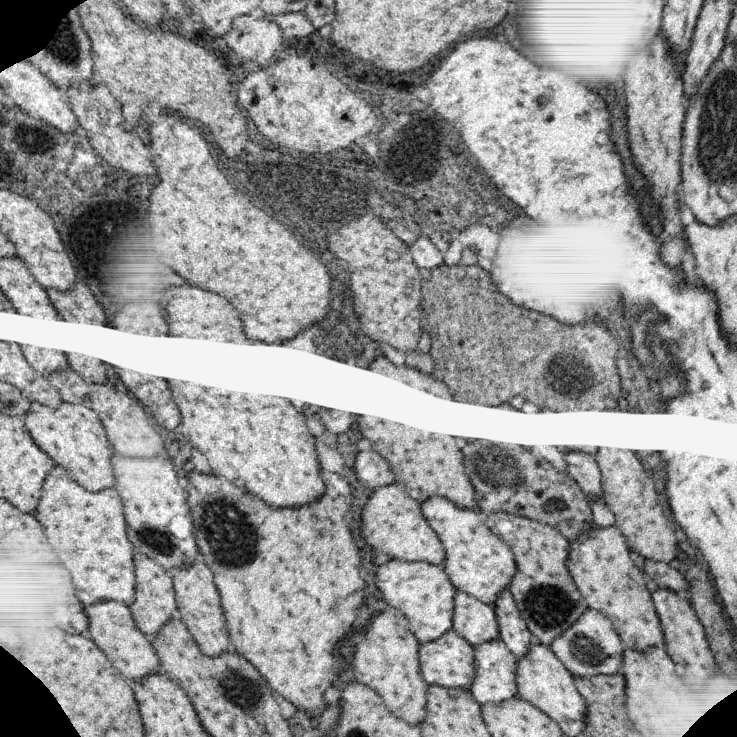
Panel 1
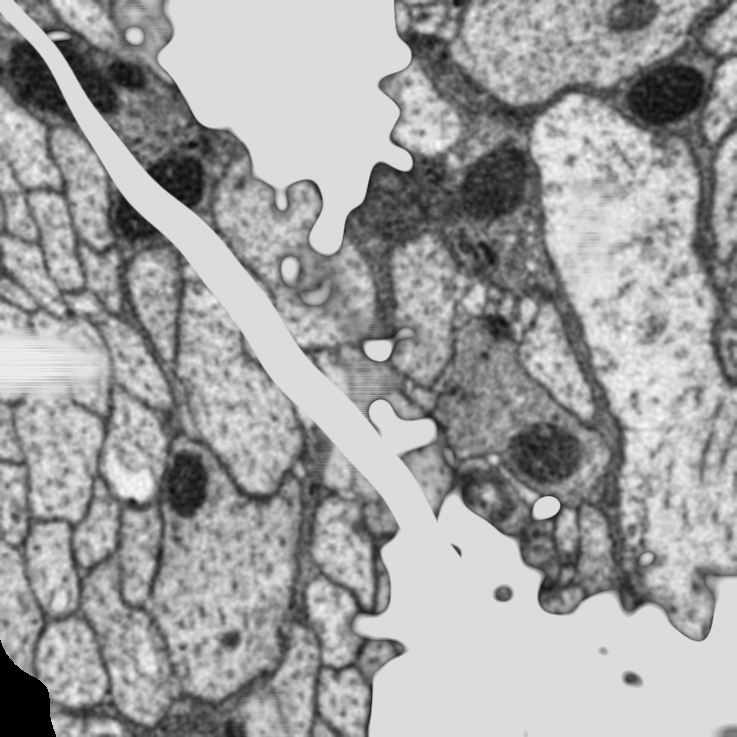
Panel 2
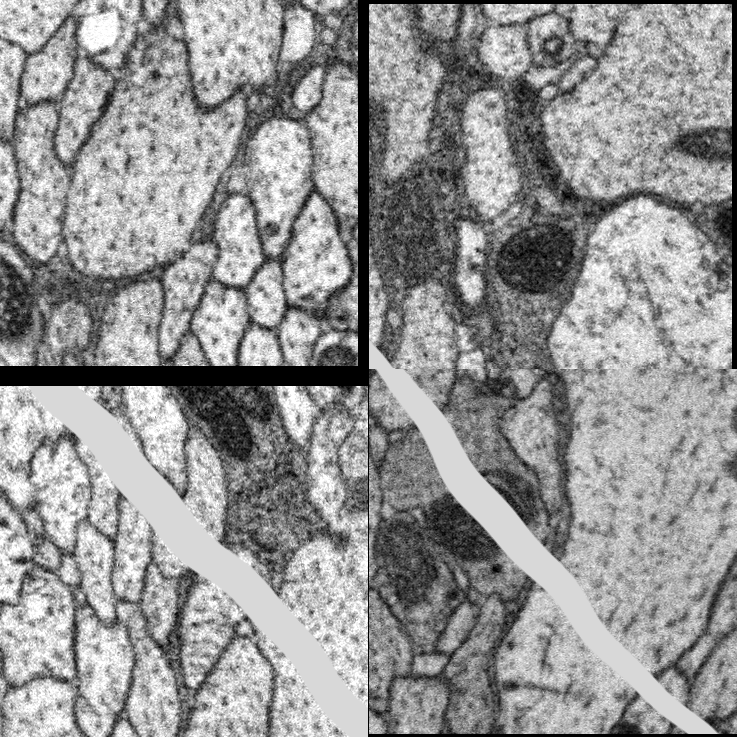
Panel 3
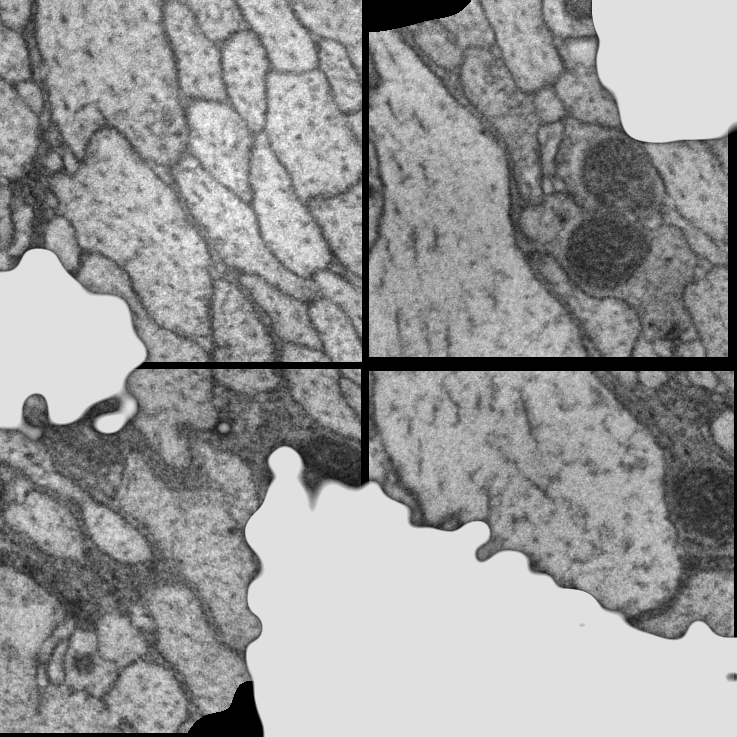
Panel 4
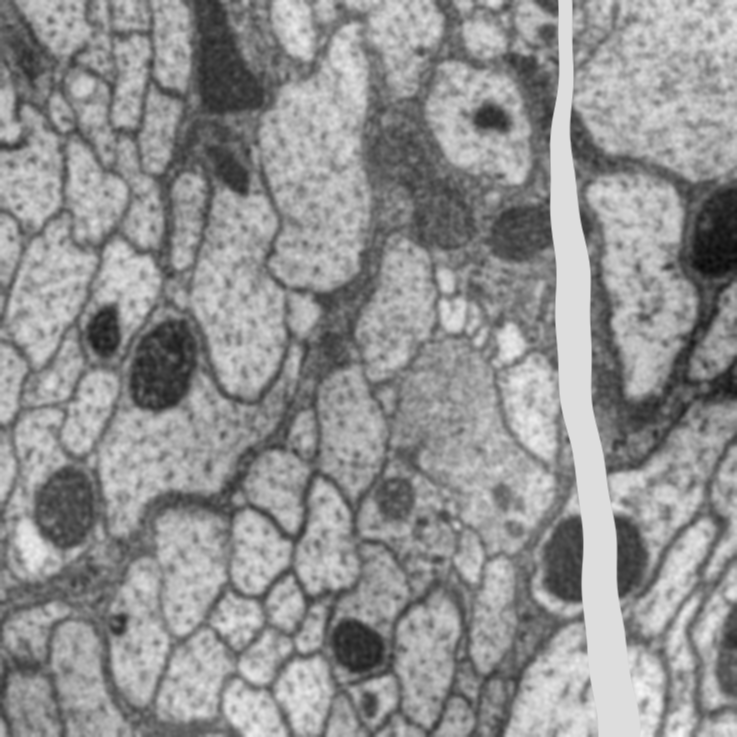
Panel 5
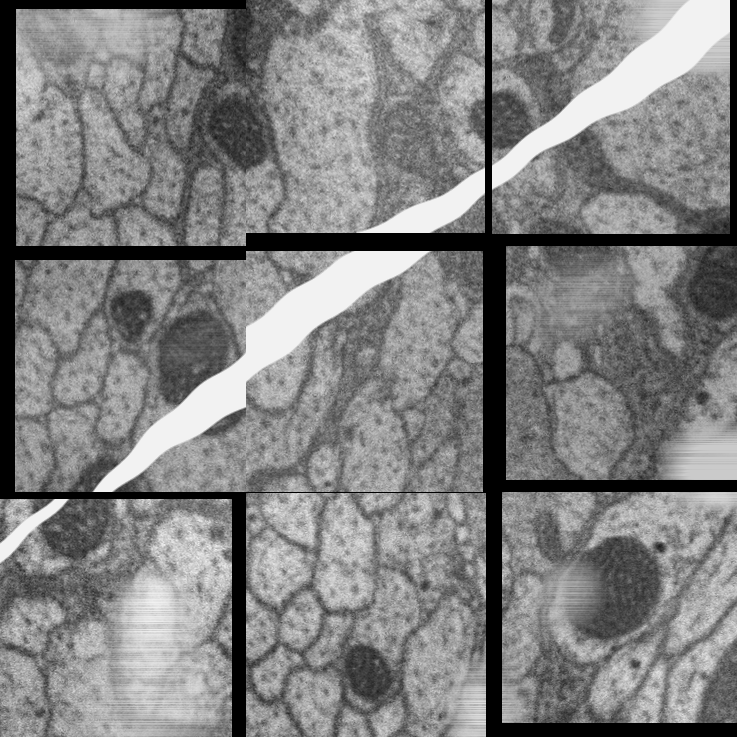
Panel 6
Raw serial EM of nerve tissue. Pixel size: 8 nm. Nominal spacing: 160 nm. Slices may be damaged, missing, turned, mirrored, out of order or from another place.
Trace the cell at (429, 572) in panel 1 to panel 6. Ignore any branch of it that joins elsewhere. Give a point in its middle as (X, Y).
(278, 569)

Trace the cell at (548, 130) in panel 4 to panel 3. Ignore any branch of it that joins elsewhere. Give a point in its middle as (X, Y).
(461, 623)

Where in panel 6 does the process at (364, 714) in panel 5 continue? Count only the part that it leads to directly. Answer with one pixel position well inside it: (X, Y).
(385, 721)

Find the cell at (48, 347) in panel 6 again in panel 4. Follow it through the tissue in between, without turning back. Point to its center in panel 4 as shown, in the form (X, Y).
(288, 47)

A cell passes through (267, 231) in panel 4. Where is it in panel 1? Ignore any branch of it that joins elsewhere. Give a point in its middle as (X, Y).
(72, 434)

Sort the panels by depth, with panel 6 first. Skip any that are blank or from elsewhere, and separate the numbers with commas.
6, 5, 1, 2, 3, 4

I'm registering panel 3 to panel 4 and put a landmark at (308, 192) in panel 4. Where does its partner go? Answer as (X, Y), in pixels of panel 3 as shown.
(71, 717)

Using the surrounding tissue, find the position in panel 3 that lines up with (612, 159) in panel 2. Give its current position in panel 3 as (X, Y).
(661, 265)

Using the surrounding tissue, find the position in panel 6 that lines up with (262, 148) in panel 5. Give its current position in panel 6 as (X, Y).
(265, 128)

